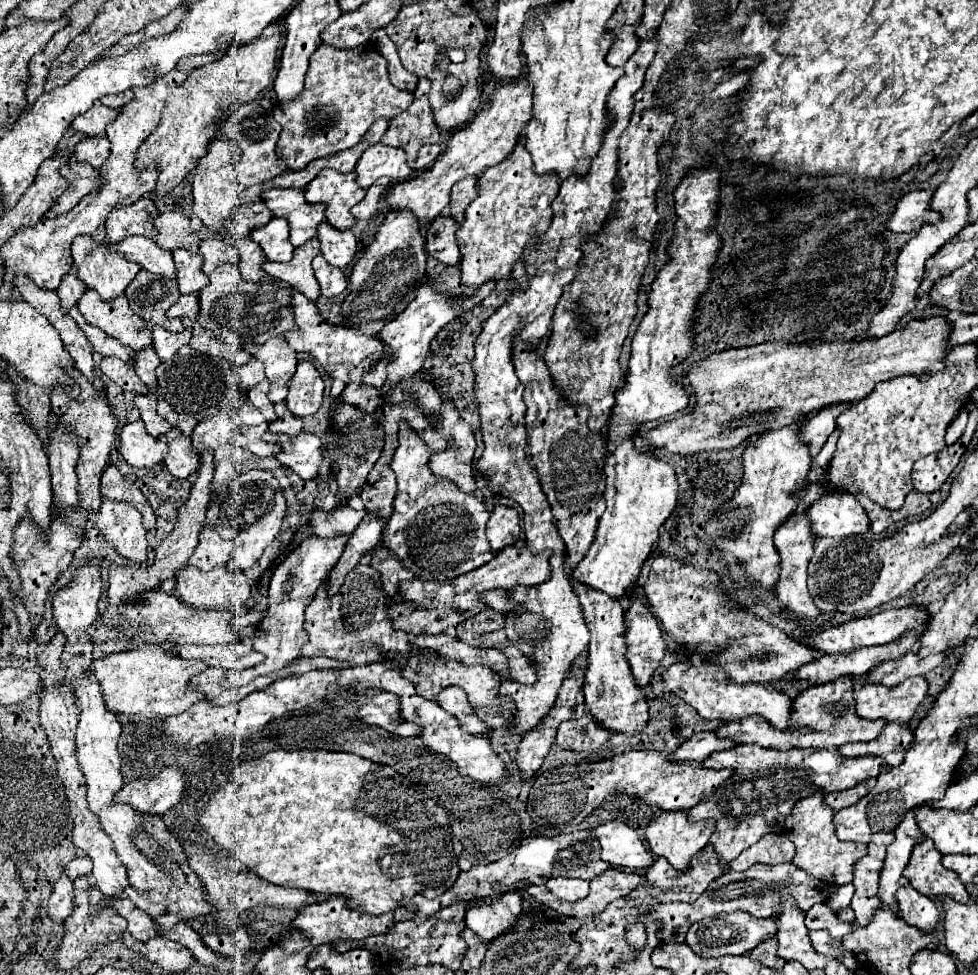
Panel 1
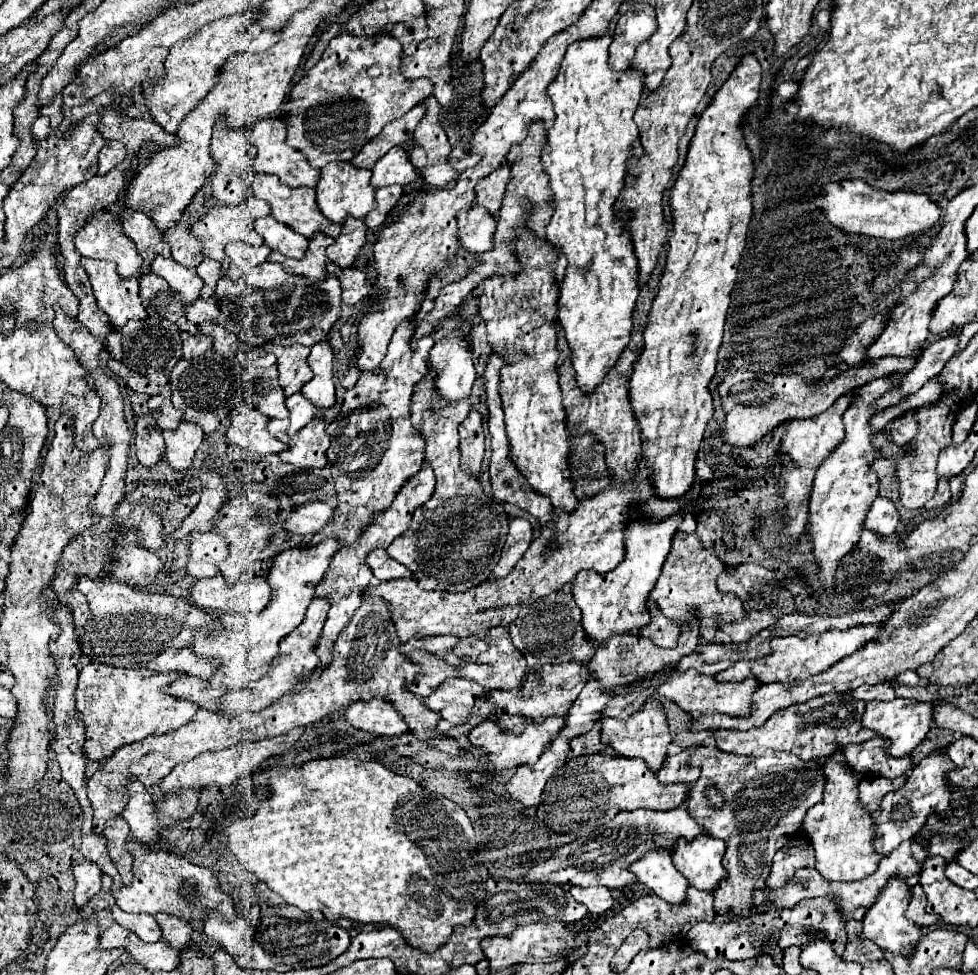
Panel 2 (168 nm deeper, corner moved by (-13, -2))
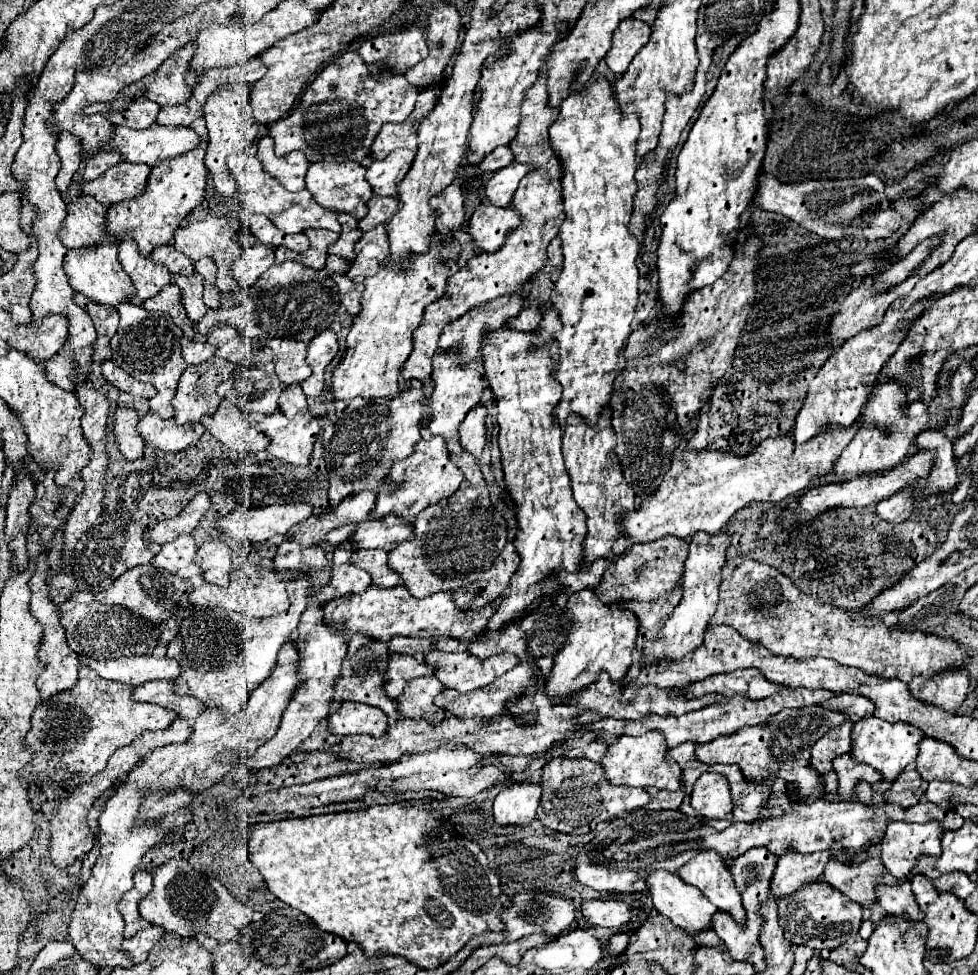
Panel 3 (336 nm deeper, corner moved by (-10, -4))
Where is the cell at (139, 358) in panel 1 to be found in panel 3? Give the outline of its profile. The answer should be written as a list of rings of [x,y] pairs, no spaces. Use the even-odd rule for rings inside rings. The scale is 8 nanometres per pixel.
[[[123,303],[117,307],[117,311],[121,315],[121,321],[115,337],[111,339],[113,363],[123,367],[125,371],[131,371],[133,377],[151,377],[149,383],[157,389],[157,395],[149,399],[151,411],[163,419],[175,417],[171,399],[175,397],[177,381],[183,369],[187,367],[187,363],[181,357],[181,343],[179,343],[183,331],[175,327],[169,319],[165,319],[161,313],[149,313],[133,303]]]

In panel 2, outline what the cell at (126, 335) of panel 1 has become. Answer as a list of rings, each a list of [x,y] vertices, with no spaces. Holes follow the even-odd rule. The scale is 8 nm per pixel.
[[[84,257],[82,267],[88,273],[98,305],[118,329],[130,319],[146,319],[138,297],[138,279],[122,279],[114,263],[108,261]]]

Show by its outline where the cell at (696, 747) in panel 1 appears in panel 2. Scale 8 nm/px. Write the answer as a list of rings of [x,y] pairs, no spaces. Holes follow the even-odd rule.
[[[696,747],[668,757],[664,769],[660,769],[658,781],[660,783],[688,783],[688,785],[692,785],[698,779],[698,775],[700,775],[698,767],[694,769],[694,767],[688,765],[688,755],[692,751],[696,751]]]

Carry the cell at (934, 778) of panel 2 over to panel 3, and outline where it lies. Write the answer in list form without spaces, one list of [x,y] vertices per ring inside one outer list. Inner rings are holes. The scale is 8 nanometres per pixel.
[[[891,821],[881,839],[881,861],[895,879],[907,879],[915,857],[923,853],[939,853],[941,825],[929,823],[905,823]]]

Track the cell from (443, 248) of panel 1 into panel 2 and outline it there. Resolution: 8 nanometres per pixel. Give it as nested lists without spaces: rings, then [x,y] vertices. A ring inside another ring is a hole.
[[[474,205],[472,209],[462,211],[458,215],[460,245],[474,255],[490,251],[490,247],[494,247],[494,227],[496,219],[484,207]]]

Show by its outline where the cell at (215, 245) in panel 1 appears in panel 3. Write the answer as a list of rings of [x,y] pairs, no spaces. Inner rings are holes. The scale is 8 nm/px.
[[[255,245],[251,249],[245,249],[245,253],[233,261],[231,277],[235,277],[241,287],[251,287],[255,285],[259,275],[265,273],[273,263],[275,263],[275,249]]]

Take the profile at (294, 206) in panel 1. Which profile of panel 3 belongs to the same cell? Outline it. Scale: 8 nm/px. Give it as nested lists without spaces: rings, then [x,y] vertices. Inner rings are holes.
[[[253,147],[247,149],[247,153],[239,153],[239,155],[231,155],[227,159],[227,167],[229,167],[229,173],[235,177],[237,181],[237,201],[243,209],[247,209],[249,213],[261,213],[261,215],[267,215],[273,225],[285,233],[301,233],[309,227],[323,227],[323,229],[331,229],[335,233],[339,233],[341,225],[337,221],[337,215],[319,207],[311,193],[307,189],[303,191],[297,191],[297,193],[291,193],[291,191],[285,191],[283,185],[279,185],[279,181],[275,181],[269,173],[263,171],[261,163],[257,161],[255,157],[255,151]]]

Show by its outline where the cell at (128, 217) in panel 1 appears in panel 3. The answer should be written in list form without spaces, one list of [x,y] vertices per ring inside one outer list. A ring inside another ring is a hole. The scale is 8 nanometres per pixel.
[[[123,239],[119,243],[119,261],[125,273],[131,275],[131,281],[135,283],[137,293],[133,297],[133,303],[153,297],[155,293],[159,293],[161,287],[169,283],[169,277],[171,277],[169,269],[141,255],[133,239]]]

